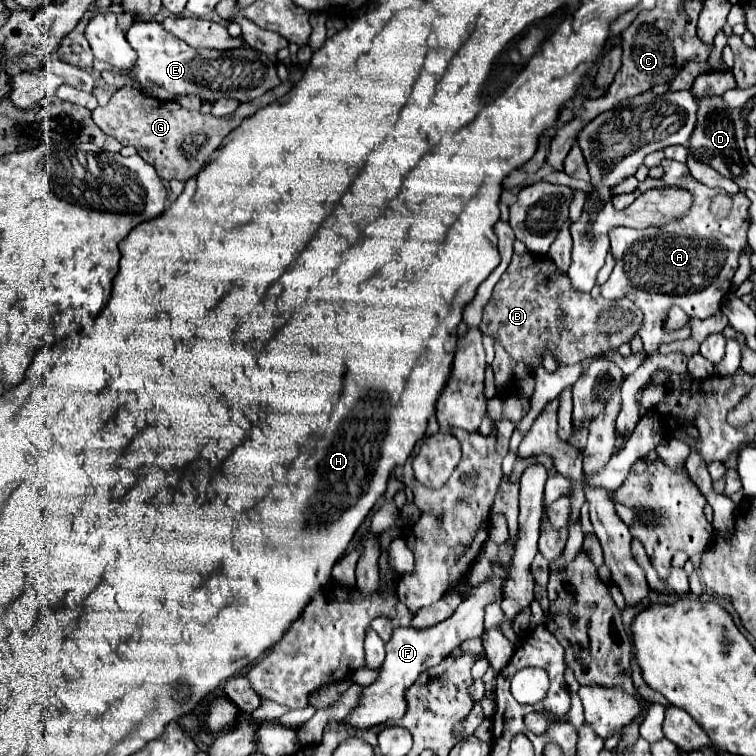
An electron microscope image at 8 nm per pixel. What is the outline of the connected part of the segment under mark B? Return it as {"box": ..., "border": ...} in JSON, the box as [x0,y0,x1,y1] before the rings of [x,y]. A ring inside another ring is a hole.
{"box":[481,253,643,371],"border":[[[527,253],[527,257],[523,259],[513,259],[511,265],[507,267],[507,271],[503,273],[503,277],[499,279],[499,283],[493,289],[493,297],[491,301],[485,305],[483,311],[483,321],[481,321],[481,331],[493,339],[499,339],[503,343],[503,347],[509,351],[509,355],[515,361],[525,361],[529,363],[529,369],[533,371],[537,367],[535,357],[549,347],[555,355],[555,359],[563,365],[575,365],[587,357],[595,357],[601,351],[609,351],[609,349],[617,349],[623,343],[629,343],[635,335],[639,335],[641,327],[643,327],[643,313],[641,309],[631,301],[631,299],[613,299],[607,301],[603,297],[593,299],[589,293],[579,293],[571,289],[571,283],[565,275],[557,273],[553,261],[547,255],[531,255]],[[563,315],[563,323],[559,323],[557,319]]]}

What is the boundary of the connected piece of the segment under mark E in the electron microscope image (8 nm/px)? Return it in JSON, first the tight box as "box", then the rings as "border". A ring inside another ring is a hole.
{"box":[125,21,281,103],"border":[[[135,21],[125,37],[137,53],[135,69],[131,69],[127,75],[147,97],[177,101],[177,97],[183,95],[199,95],[205,103],[215,103],[219,97],[233,97],[241,103],[247,103],[281,83],[277,77],[275,61],[251,49],[249,45],[231,51],[195,49],[167,33],[159,21]]]}

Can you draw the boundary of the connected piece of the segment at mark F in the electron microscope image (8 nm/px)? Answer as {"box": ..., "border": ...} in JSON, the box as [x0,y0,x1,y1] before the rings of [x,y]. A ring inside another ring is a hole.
{"box":[343,557,509,729],"border":[[[497,557],[491,563],[491,577],[485,579],[483,583],[479,583],[479,585],[471,585],[469,583],[469,589],[463,595],[459,607],[455,609],[455,613],[447,621],[441,621],[439,625],[435,625],[431,629],[421,629],[421,631],[417,631],[413,627],[393,629],[391,639],[385,643],[387,657],[385,657],[381,675],[377,677],[375,683],[371,683],[363,691],[363,697],[361,697],[357,709],[351,711],[343,719],[343,723],[351,725],[355,729],[367,729],[367,727],[391,721],[391,719],[399,719],[405,713],[405,707],[407,707],[405,705],[405,691],[415,683],[419,673],[423,673],[423,671],[431,669],[433,665],[437,665],[443,657],[447,657],[451,653],[453,647],[461,645],[465,639],[481,637],[483,635],[483,631],[485,631],[485,627],[483,627],[485,607],[489,603],[501,601],[507,573],[509,573],[509,567],[503,567],[499,557]]]}

